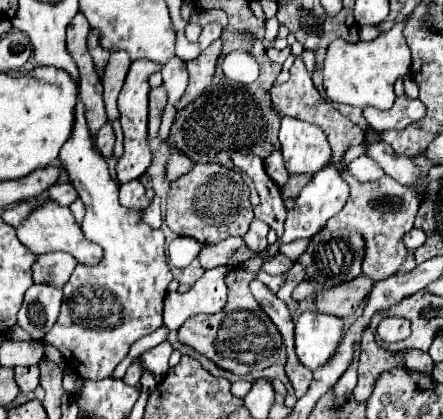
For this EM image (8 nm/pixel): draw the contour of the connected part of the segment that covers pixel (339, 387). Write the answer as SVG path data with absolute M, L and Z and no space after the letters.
M356 344L356 356L354 356L354 362L350 364L350 368L342 374L342 378L334 384L334 394L346 394L346 392L350 392L354 386L356 386L356 368L358 368L358 350L360 350L360 346Z

